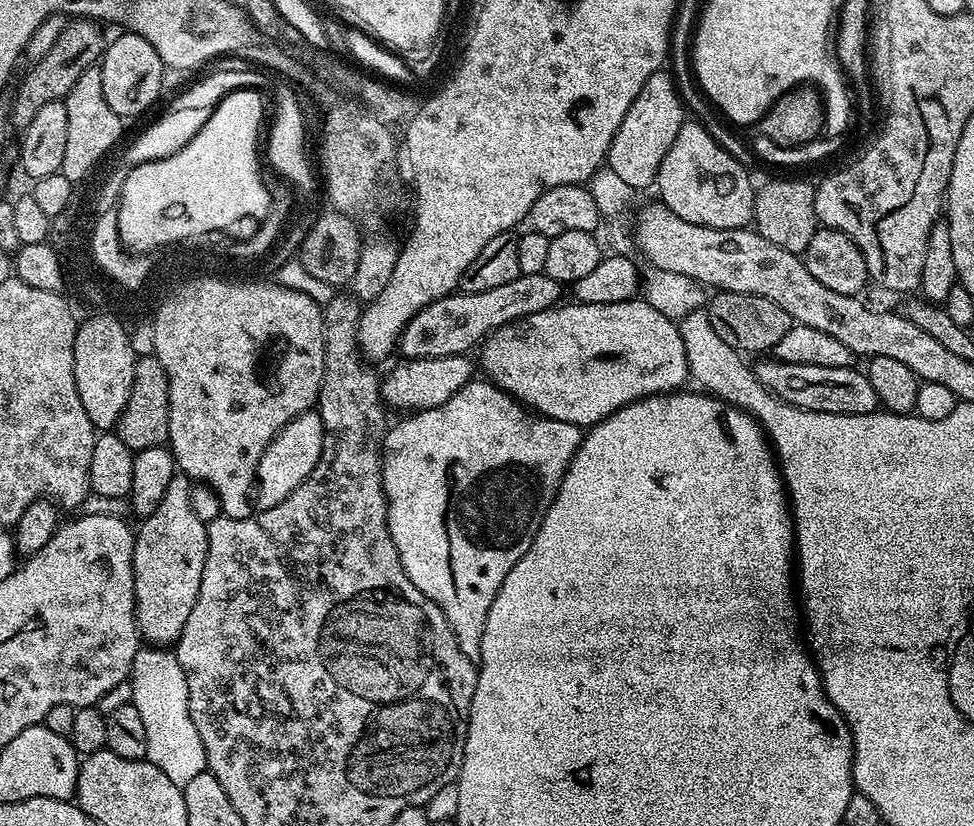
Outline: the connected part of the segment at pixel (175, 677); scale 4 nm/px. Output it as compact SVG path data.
M144 646L136 653L130 681L133 688L131 704L142 714L142 723L146 726L147 759L170 782L185 785L190 778L202 774L208 767L206 754L200 756L202 738L194 730L188 705L188 687L186 674L178 662L175 651L160 646Z

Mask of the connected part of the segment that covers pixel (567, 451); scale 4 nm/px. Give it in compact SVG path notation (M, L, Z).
M473 378L450 402L442 402L442 406L434 406L430 410L412 412L405 420L400 420L396 425L389 427L384 434L384 446L382 449L382 463L380 473L384 483L384 493L388 499L388 529L390 538L394 538L394 546L398 550L398 558L414 586L430 598L442 610L446 622L452 628L456 636L458 646L466 658L473 662L479 661L482 654L482 630L486 626L486 614L490 614L490 606L502 586L506 582L506 574L514 570L518 558L530 550L532 540L538 534L542 522L552 505L552 499L560 488L562 478L574 458L582 439L581 425L570 422L558 422L554 418L546 418L539 414L533 414L525 408L519 400L515 400L508 392L503 392L497 384L493 384L484 378Z

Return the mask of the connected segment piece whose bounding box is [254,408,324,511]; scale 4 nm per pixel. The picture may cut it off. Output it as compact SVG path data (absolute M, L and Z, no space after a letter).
M311 408L294 417L271 440L256 467L254 506L257 511L278 506L279 502L288 498L302 484L321 457L323 437L324 427L320 413Z

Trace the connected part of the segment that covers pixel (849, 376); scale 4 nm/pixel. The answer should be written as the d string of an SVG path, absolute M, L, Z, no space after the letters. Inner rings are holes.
M760 358L754 364L754 371L758 382L766 390L770 390L783 404L798 406L802 410L814 410L826 414L842 414L843 416L857 416L858 414L870 414L881 407L878 394L868 381L868 377L856 366L835 368L834 366L798 366L798 362L782 362L775 358Z

